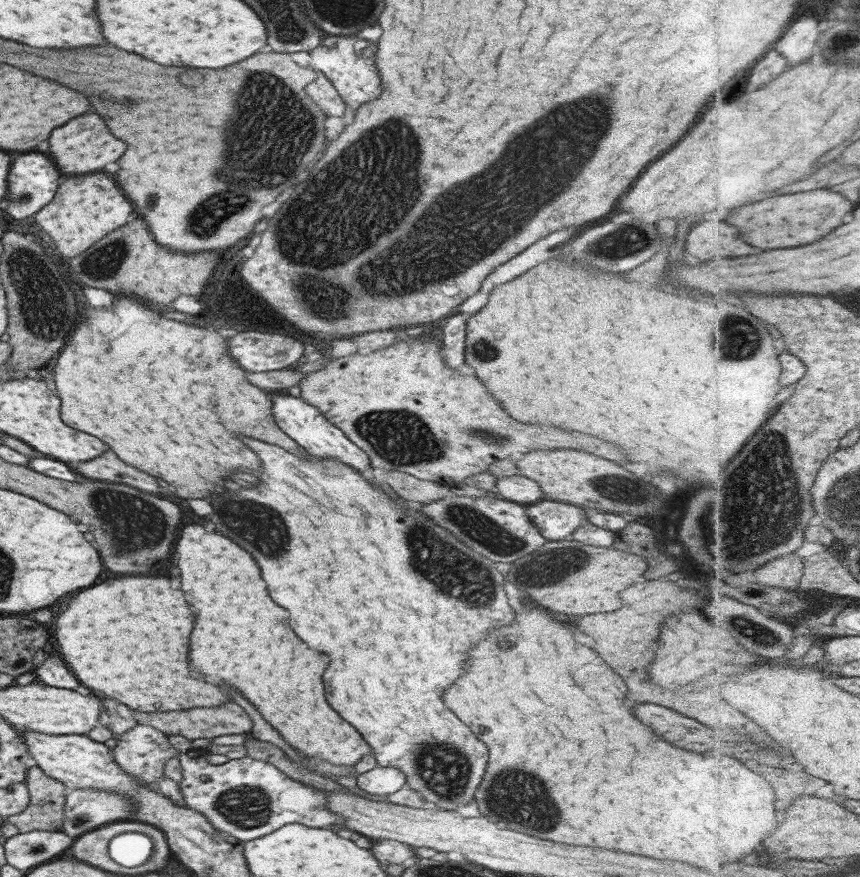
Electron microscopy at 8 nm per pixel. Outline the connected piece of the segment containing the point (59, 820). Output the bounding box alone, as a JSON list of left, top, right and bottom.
[5,764,67,833]

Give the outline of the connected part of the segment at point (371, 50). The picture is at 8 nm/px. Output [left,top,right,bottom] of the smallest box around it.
[309,35,382,112]

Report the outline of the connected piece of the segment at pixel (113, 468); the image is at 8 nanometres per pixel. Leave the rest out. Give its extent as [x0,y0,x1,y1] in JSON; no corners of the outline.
[67,452,160,492]

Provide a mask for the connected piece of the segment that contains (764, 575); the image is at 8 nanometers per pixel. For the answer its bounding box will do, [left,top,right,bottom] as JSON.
[753,553,804,591]

